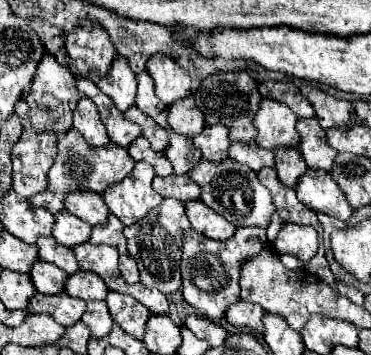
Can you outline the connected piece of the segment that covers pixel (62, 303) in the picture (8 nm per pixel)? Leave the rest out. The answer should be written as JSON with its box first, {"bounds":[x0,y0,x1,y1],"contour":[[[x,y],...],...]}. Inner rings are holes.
{"bounds":[29,292,85,328],"contour":[[[65,292],[55,294],[55,296],[45,296],[45,294],[35,294],[33,302],[29,306],[29,312],[43,312],[55,318],[61,326],[69,328],[77,320],[81,320],[85,312],[85,302],[79,298],[73,298]]]}

